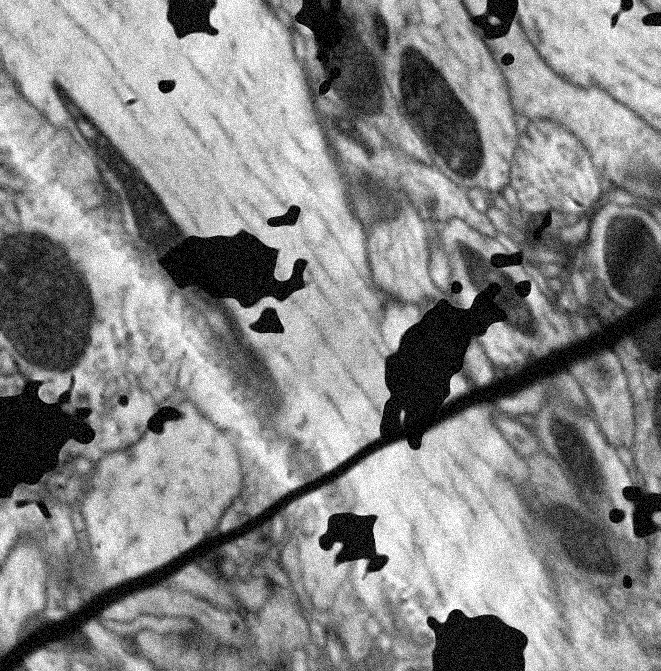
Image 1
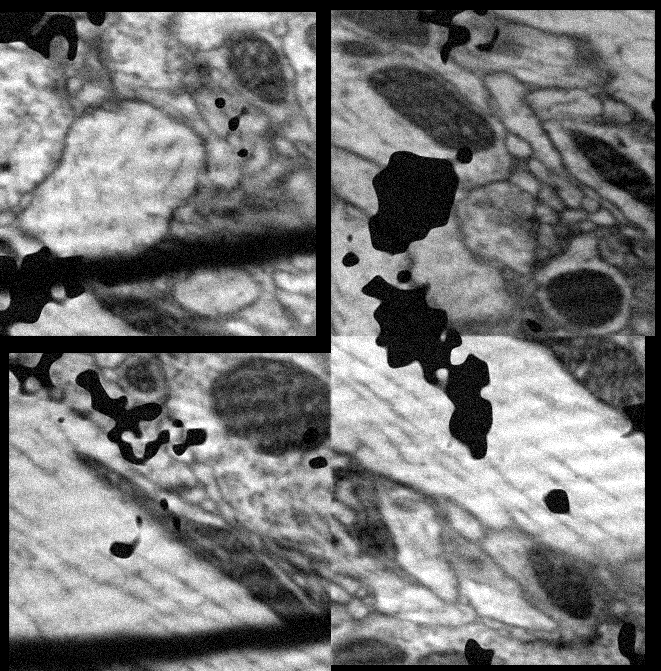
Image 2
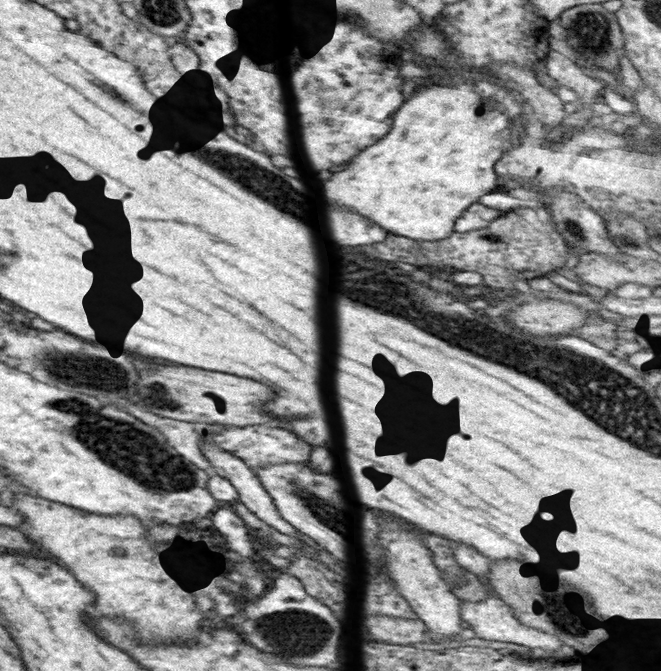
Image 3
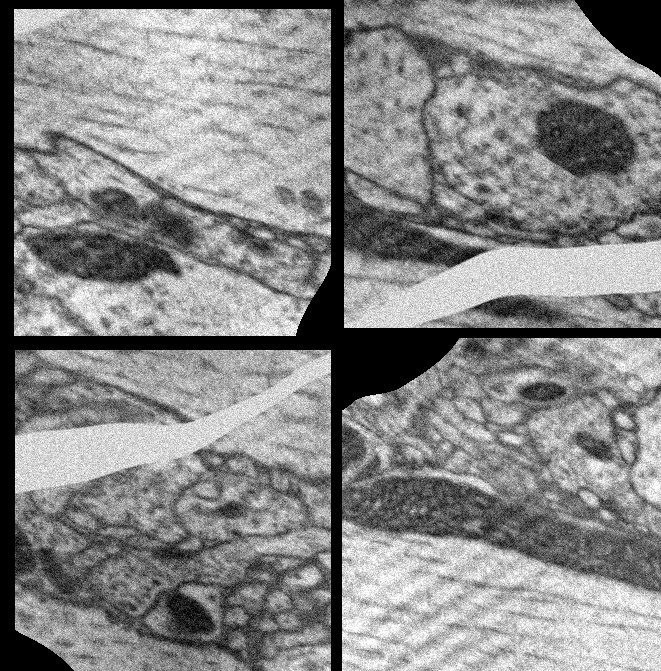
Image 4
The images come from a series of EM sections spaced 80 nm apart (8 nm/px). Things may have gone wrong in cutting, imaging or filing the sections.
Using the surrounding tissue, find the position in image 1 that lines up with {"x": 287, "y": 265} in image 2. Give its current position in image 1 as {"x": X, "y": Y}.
{"x": 306, "y": 637}

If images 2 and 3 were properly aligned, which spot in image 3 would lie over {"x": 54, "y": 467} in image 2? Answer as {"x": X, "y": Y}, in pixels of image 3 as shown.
{"x": 63, "y": 91}

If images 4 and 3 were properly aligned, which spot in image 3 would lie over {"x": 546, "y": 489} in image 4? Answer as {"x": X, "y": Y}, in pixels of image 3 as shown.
{"x": 510, "y": 301}

